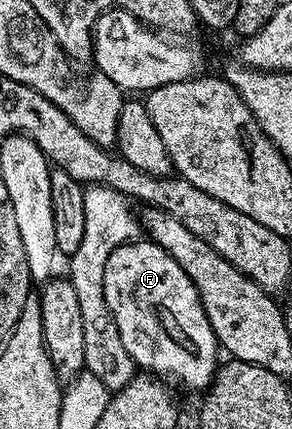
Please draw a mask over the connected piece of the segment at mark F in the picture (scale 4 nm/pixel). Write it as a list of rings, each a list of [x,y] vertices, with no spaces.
[[[137,238],[118,246],[106,258],[106,266],[106,306],[116,317],[126,354],[130,354],[137,369],[169,381],[177,380],[184,388],[207,389],[218,367],[218,345],[190,274],[150,238]]]

